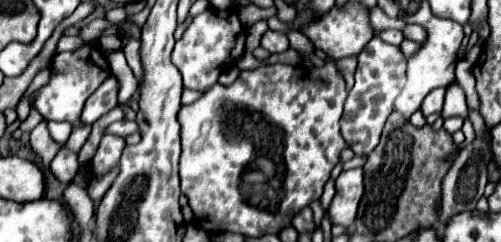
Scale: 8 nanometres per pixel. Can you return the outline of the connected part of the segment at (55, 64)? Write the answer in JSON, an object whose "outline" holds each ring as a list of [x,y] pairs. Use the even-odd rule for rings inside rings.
{"outline":[[[90,45],[82,51],[58,53],[52,59],[50,83],[38,91],[38,97],[36,97],[34,105],[40,111],[40,115],[48,121],[68,121],[68,123],[72,123],[72,133],[66,142],[66,147],[71,151],[78,153],[91,132],[92,126],[84,125],[80,121],[82,107],[84,107],[86,99],[98,89],[98,85],[108,75],[110,75],[110,67],[108,67],[104,55],[100,53],[100,49],[96,49],[96,45]]]}

